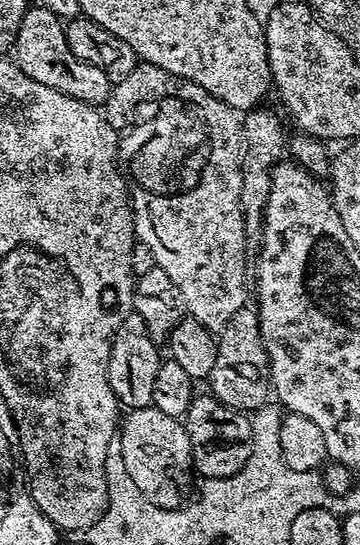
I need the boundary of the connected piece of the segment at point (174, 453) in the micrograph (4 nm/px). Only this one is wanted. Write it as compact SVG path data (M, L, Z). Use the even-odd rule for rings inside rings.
M151 407L134 409L123 418L118 440L125 470L130 471L130 479L134 479L138 491L158 507L180 508L188 489L189 470L186 467L192 464L190 435L184 429L184 421L179 417L162 415L162 411Z

